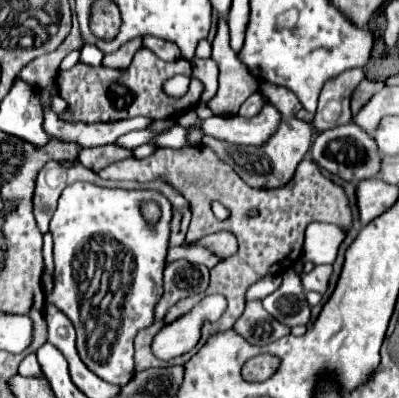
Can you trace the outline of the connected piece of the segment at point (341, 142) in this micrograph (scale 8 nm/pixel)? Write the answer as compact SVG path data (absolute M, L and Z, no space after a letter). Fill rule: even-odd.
M352 122L318 134L310 146L310 160L316 162L322 170L334 176L340 176L342 180L348 180L348 182L372 178L378 174L378 166L380 166L380 154L378 154L378 148L374 146L374 140L370 138L370 134L366 134L360 126Z

